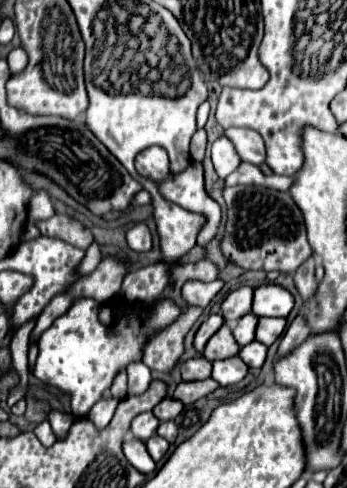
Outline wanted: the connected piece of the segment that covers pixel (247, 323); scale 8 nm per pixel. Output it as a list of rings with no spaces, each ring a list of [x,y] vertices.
[[[250,312],[246,316],[242,316],[238,320],[238,324],[234,326],[234,338],[240,346],[246,346],[254,340],[254,330],[256,330],[256,324],[258,324],[258,318]]]

